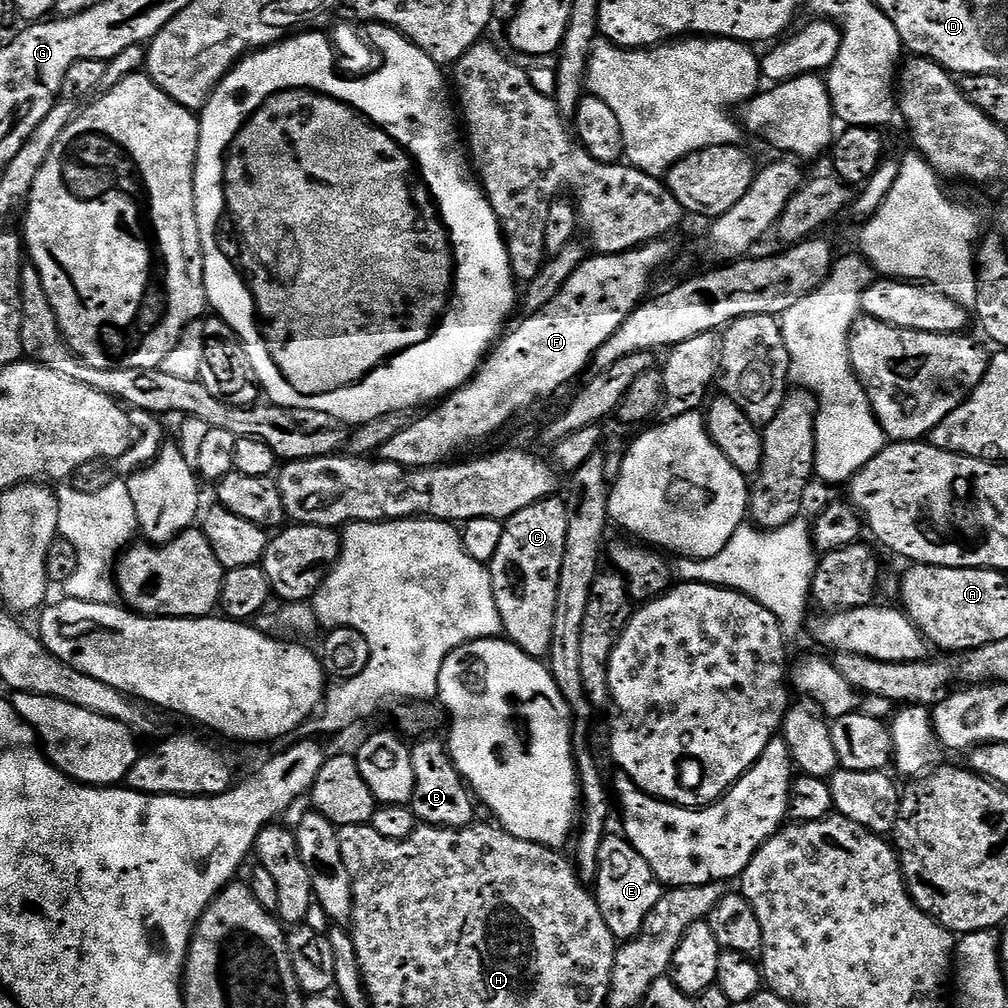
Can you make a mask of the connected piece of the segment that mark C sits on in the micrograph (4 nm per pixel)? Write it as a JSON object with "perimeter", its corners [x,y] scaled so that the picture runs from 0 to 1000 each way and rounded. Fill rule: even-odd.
{"perimeter":[[[559,495],[535,496],[499,517],[498,538],[494,538],[494,546],[490,546],[486,566],[496,621],[499,630],[523,651],[540,653],[546,645],[546,633],[550,630],[550,597],[554,597],[554,569],[558,569],[558,550],[562,550],[563,517],[563,502]]]}

